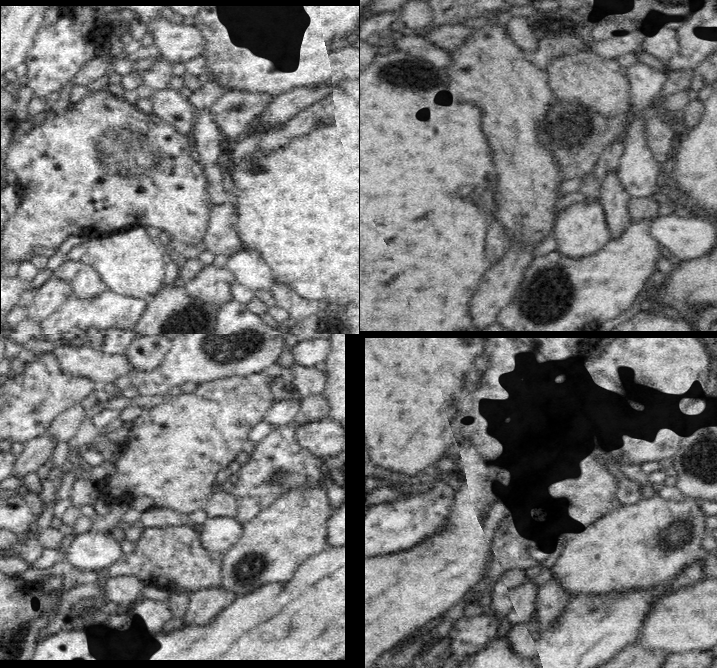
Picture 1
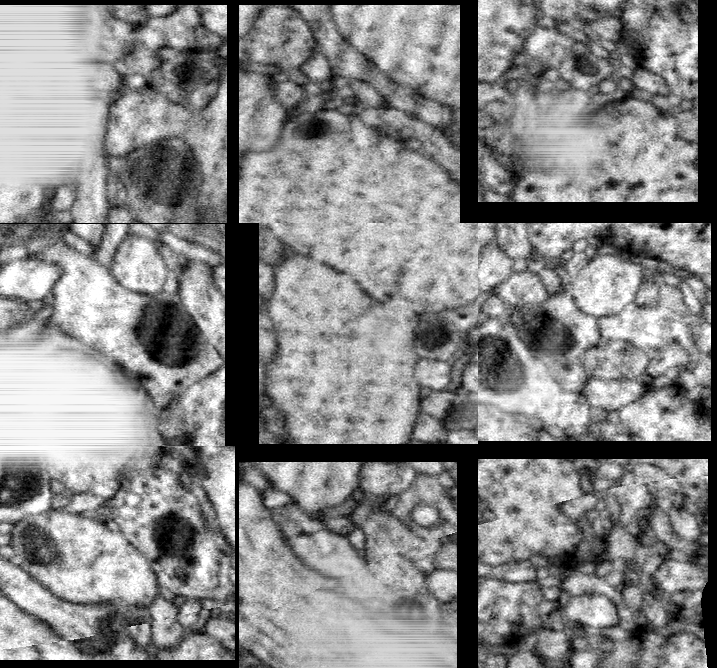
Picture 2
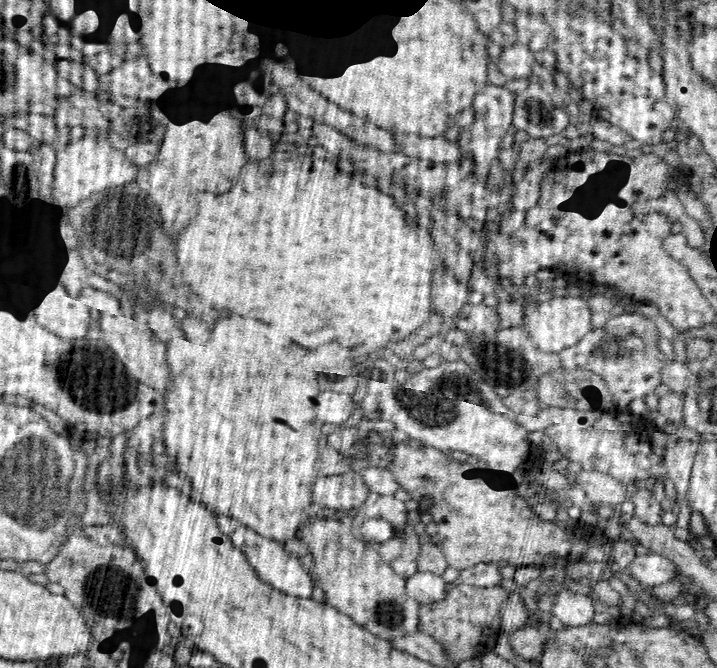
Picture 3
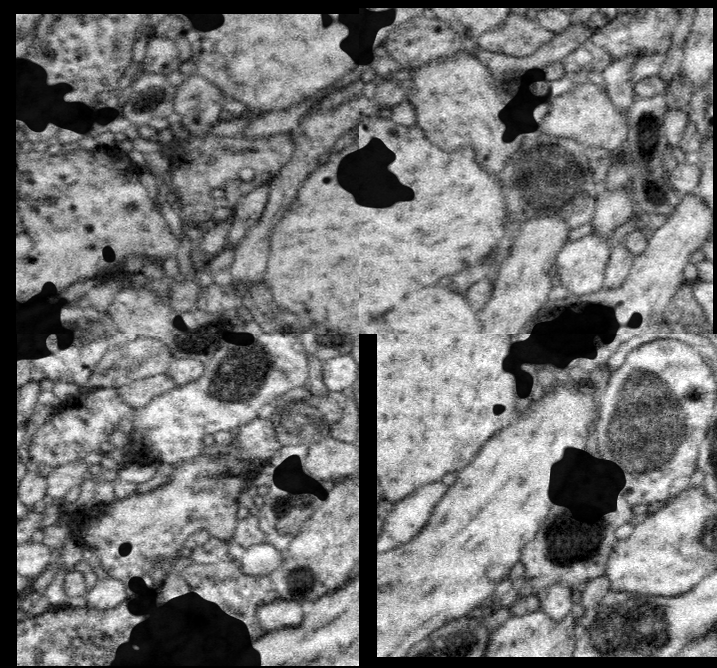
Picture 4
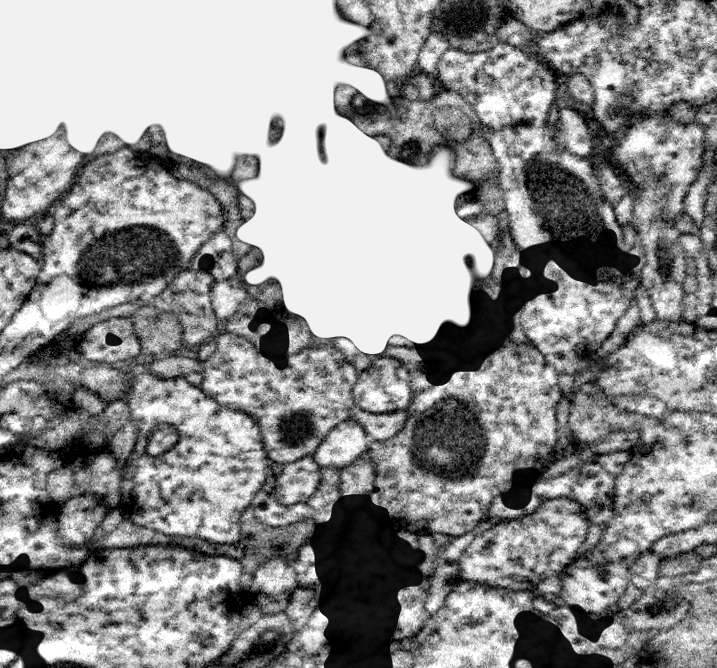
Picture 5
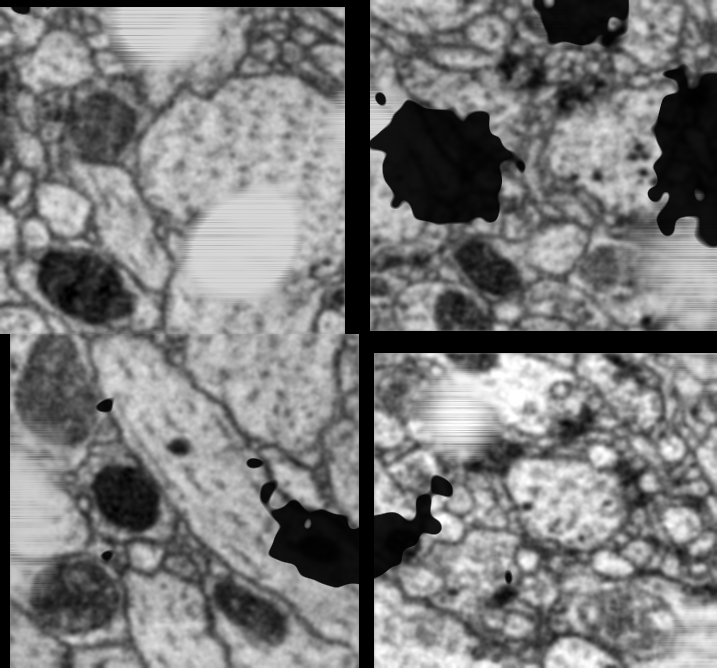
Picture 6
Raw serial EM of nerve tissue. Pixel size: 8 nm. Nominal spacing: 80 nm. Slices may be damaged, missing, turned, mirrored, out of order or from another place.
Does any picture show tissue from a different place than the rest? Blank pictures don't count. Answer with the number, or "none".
5

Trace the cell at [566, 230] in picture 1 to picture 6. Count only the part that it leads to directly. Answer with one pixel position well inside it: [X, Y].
[65, 212]

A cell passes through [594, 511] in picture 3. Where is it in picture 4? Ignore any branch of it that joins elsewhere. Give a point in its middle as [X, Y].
[62, 479]

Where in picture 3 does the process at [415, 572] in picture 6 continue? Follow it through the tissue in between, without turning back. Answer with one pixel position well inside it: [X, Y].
[422, 647]

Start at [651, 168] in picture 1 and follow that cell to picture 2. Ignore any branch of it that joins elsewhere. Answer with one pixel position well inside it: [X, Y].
[89, 212]

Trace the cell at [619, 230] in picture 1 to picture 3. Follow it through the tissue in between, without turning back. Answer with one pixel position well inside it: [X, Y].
[73, 273]

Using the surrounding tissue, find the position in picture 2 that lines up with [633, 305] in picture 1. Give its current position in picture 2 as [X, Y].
[88, 344]

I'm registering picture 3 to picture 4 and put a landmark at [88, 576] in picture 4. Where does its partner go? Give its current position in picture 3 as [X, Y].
[594, 591]

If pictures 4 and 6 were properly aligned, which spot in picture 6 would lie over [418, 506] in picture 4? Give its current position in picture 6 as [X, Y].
[285, 468]

